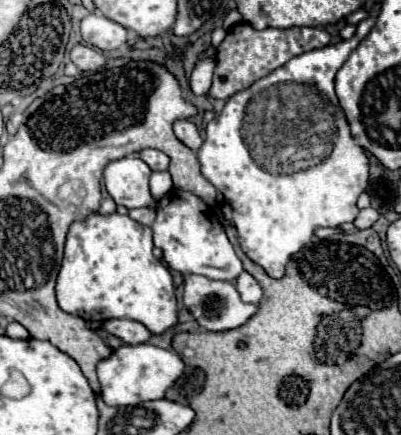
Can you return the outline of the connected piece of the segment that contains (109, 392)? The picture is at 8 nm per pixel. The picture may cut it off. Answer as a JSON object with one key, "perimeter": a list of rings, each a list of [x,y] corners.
{"perimeter":[[[152,343],[122,345],[112,355],[98,363],[98,379],[102,385],[102,399],[114,407],[138,405],[142,401],[162,399],[174,381],[182,375],[184,363],[178,353],[156,347]]]}

